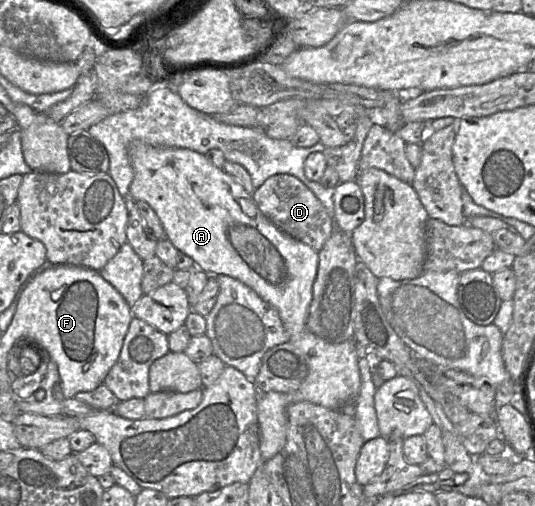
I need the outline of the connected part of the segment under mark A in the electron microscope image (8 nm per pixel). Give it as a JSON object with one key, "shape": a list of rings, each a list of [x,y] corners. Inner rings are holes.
{"shape":[[[133,141],[128,146],[128,155],[134,171],[128,196],[134,201],[146,202],[154,210],[163,225],[166,238],[179,252],[191,257],[195,267],[210,276],[227,275],[239,280],[274,307],[289,334],[288,342],[300,350],[307,363],[308,373],[297,390],[290,393],[260,393],[258,422],[263,460],[271,459],[286,443],[286,409],[290,404],[308,401],[340,411],[345,405],[355,403],[361,388],[356,342],[347,340],[339,344],[328,343],[306,328],[312,287],[318,270],[318,252],[273,224],[261,213],[252,195],[240,182],[214,166],[203,154],[185,148],[155,147],[141,141]]]}

